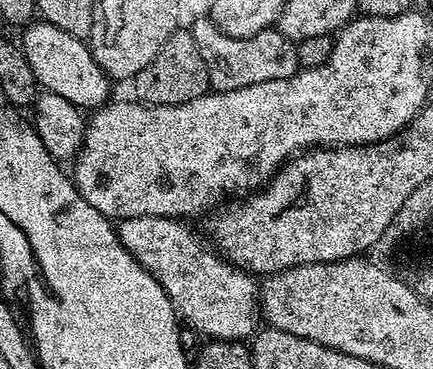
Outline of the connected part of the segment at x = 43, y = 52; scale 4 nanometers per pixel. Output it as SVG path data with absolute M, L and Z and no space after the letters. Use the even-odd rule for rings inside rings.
M43 21L29 23L21 35L24 36L19 36L18 42L22 53L26 61L30 61L30 70L44 91L58 93L58 97L66 97L66 101L81 109L99 109L109 102L110 80L98 61L94 61L92 50L85 40L66 33L66 29L58 29L58 25Z

